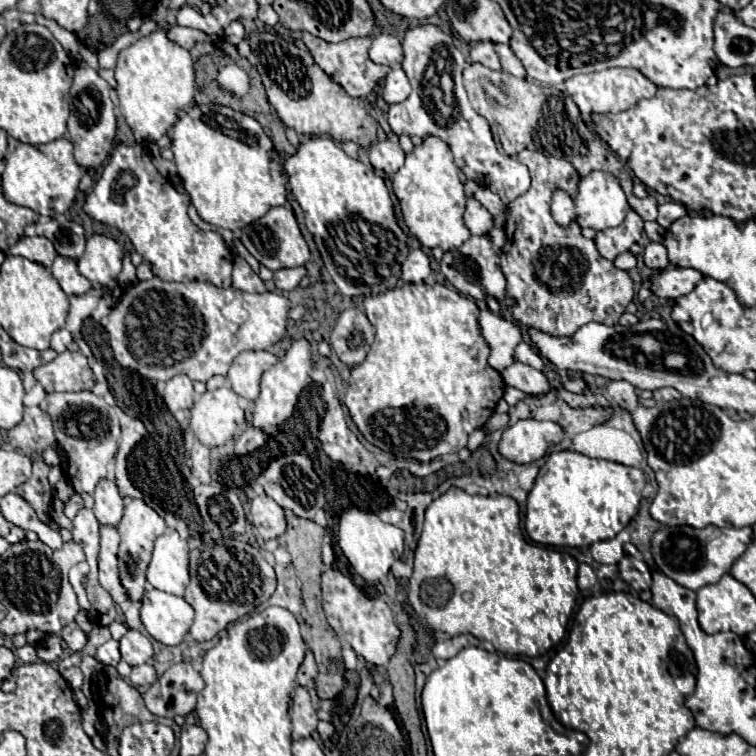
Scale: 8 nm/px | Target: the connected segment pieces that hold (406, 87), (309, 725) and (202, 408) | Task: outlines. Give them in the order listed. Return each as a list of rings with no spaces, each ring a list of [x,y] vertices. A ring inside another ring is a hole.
[[[401,66],[391,68],[391,72],[385,78],[385,86],[383,86],[383,98],[387,104],[395,104],[395,102],[403,102],[407,96],[411,94],[411,84],[403,72]]]
[[[297,686],[295,692],[293,692],[293,714],[291,714],[291,722],[293,722],[293,740],[307,738],[317,728],[319,718],[315,714],[315,708],[311,706],[309,692],[303,686]]]
[[[221,374],[211,376],[211,391],[213,392],[201,394],[201,398],[197,398],[195,404],[193,404],[193,408],[191,408],[191,426],[193,426],[199,442],[205,444],[205,446],[209,446],[209,448],[223,446],[245,424],[243,408],[239,406],[239,396],[233,392],[231,382],[227,380],[227,374],[225,376],[221,376]]]

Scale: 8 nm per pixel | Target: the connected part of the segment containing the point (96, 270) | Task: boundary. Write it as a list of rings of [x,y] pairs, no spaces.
[[[91,236],[87,240],[85,254],[81,256],[79,272],[91,280],[93,284],[109,284],[113,282],[119,272],[121,272],[121,262],[123,262],[123,246],[117,244],[109,236]]]

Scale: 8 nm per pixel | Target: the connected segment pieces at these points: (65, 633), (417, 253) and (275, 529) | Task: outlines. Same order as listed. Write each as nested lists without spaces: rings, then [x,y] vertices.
[[[75,622],[67,624],[67,626],[61,630],[61,638],[69,644],[69,648],[71,648],[73,652],[81,650],[81,648],[87,644],[87,636],[85,636],[85,632],[83,632]]]
[[[417,248],[417,250],[411,250],[411,254],[405,260],[401,270],[403,270],[401,272],[403,280],[413,282],[413,284],[421,284],[431,274],[431,260],[429,260],[429,256],[421,248]]]
[[[267,494],[255,496],[251,500],[251,522],[265,540],[277,538],[285,532],[283,508]]]

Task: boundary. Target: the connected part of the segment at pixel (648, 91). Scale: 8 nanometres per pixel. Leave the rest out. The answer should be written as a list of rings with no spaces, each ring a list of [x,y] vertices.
[[[607,68],[601,72],[591,72],[591,74],[577,74],[569,80],[565,80],[565,88],[573,102],[579,106],[581,114],[591,114],[591,112],[623,112],[631,106],[637,104],[641,98],[651,98],[657,92],[657,86],[645,78],[641,72],[635,68]]]

